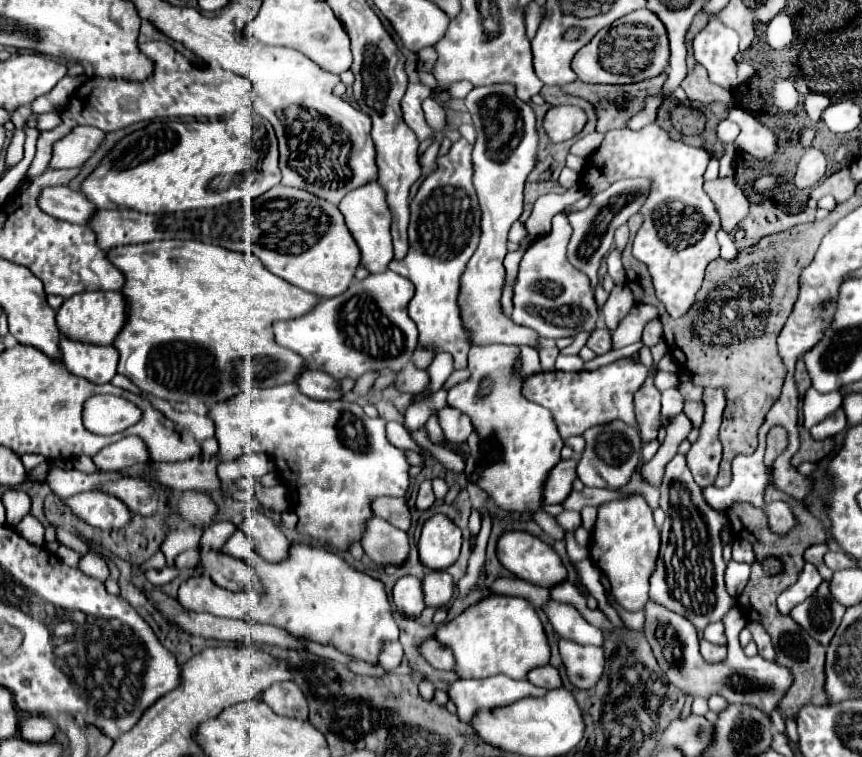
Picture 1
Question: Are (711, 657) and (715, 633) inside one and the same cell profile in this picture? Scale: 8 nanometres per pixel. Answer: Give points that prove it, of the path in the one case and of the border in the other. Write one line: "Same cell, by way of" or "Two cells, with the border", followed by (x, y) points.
Two cells, with the border (705, 639), (706, 641), (715, 643), (716, 645), (726, 646)

